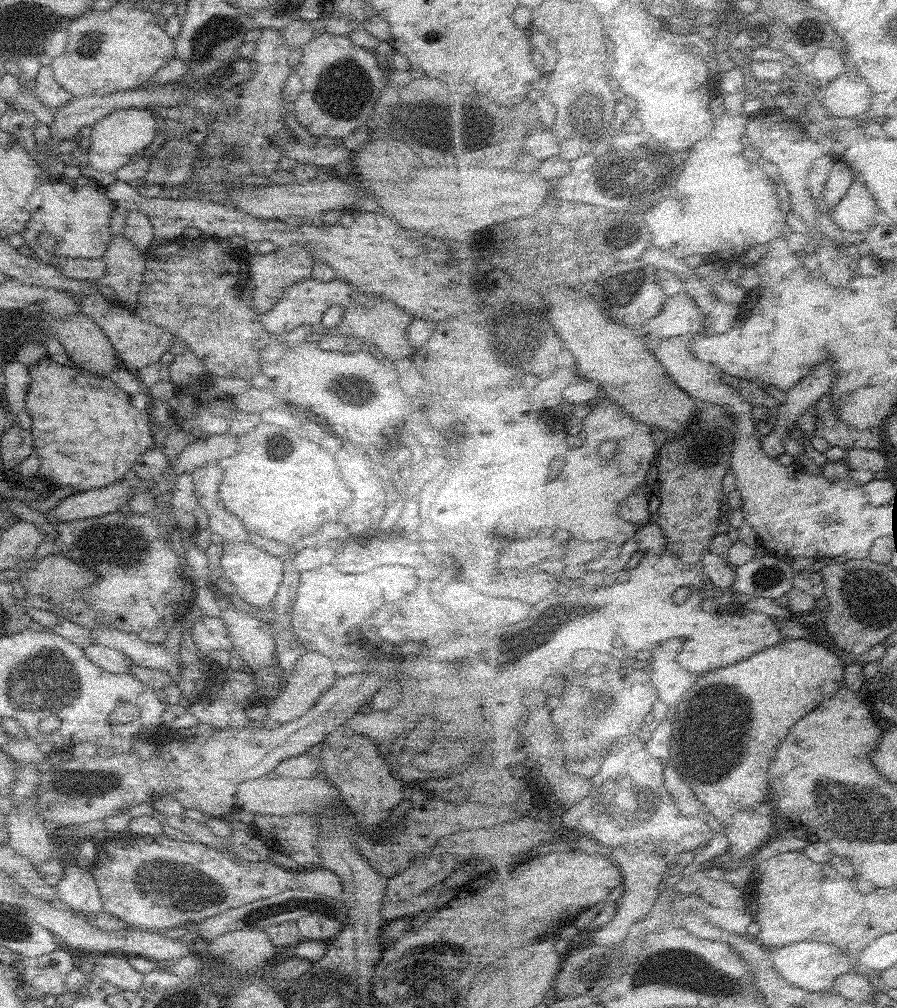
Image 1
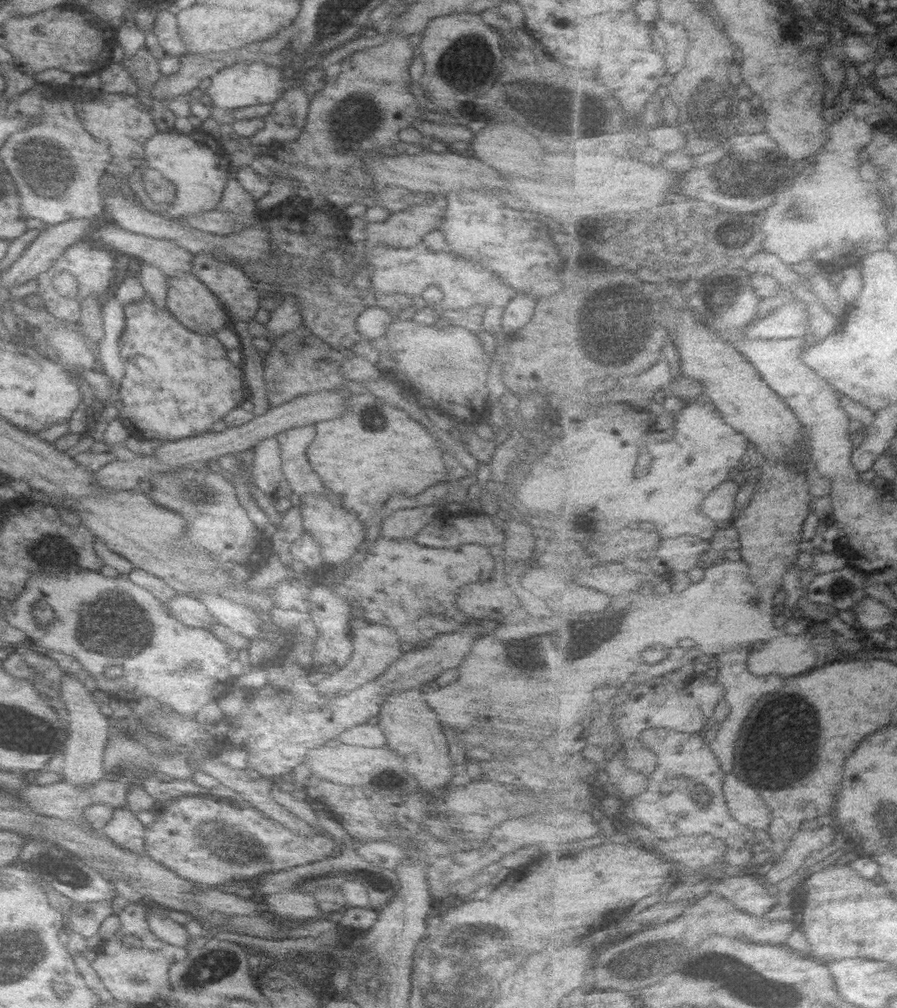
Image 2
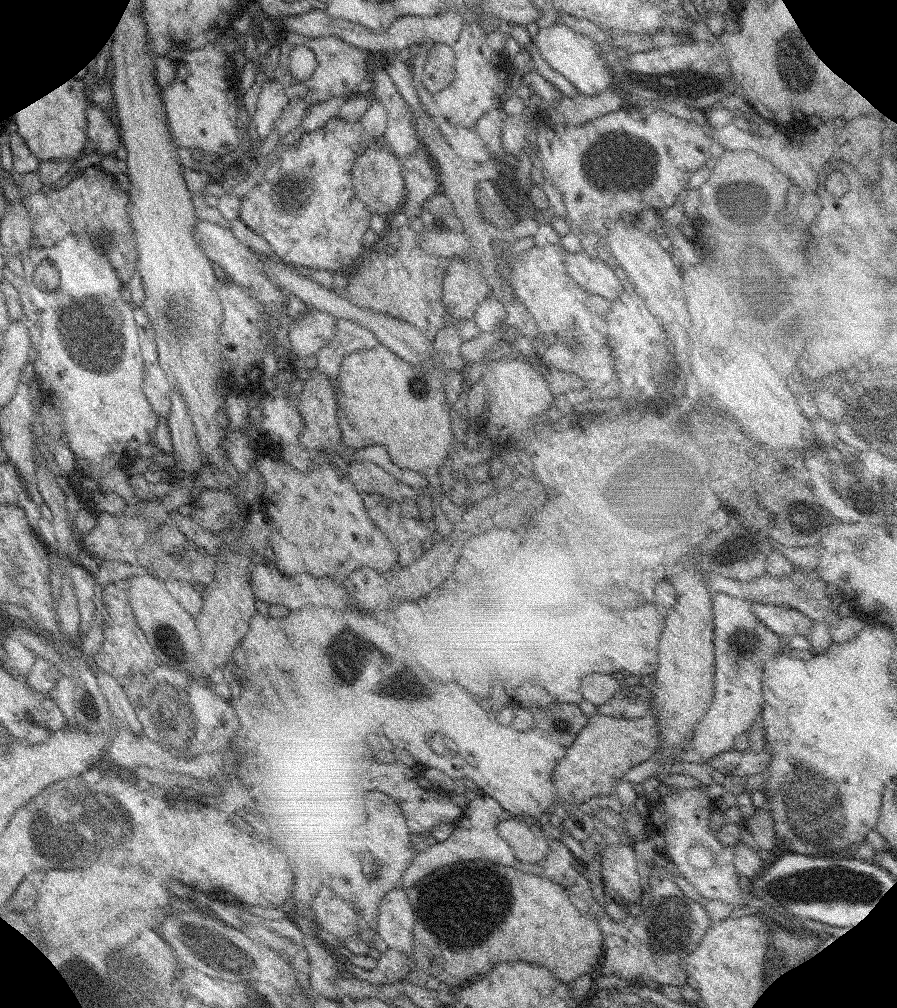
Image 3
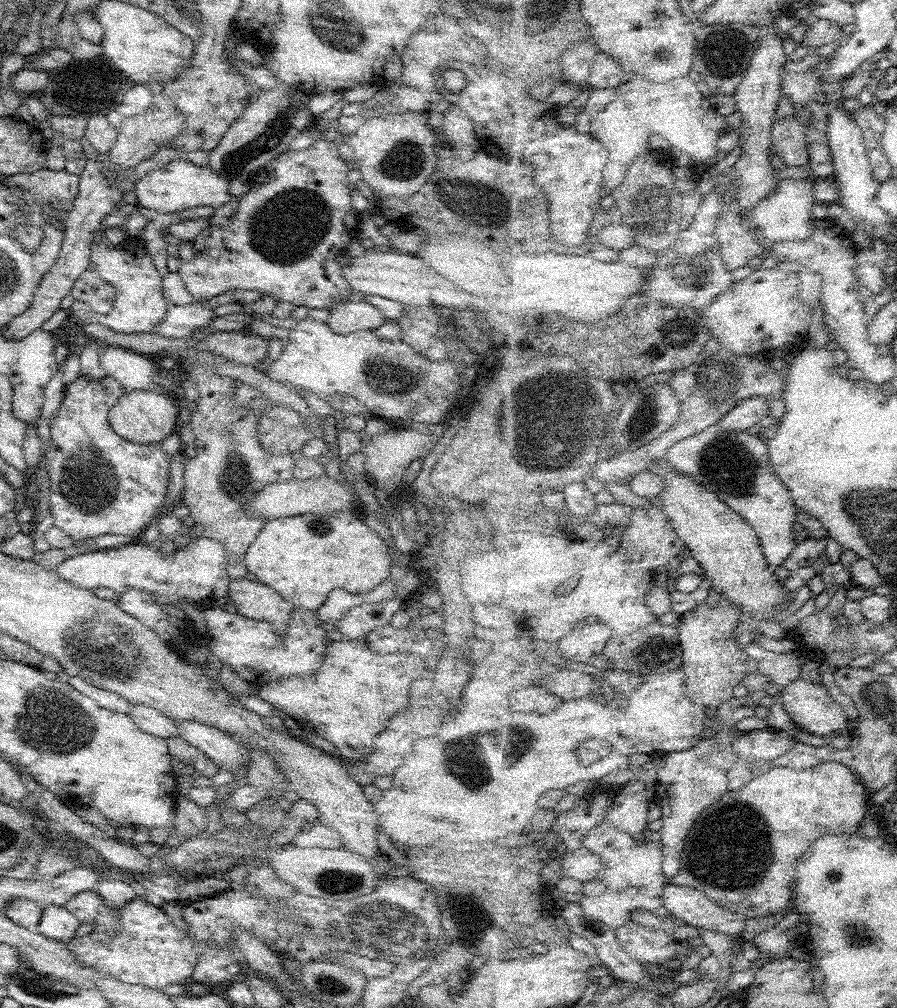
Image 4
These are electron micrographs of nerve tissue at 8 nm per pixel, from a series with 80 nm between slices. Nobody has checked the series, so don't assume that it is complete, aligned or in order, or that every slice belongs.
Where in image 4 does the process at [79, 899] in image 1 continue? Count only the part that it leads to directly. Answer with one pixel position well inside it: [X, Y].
[56, 923]

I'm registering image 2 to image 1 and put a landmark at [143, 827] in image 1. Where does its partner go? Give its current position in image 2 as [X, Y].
[200, 782]

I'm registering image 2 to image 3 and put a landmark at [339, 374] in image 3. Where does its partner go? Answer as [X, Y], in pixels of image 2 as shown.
[314, 472]

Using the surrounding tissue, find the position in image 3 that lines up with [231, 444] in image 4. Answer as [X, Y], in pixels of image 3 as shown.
[419, 270]

